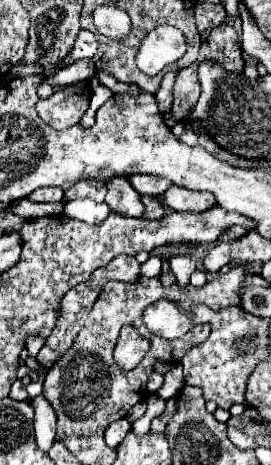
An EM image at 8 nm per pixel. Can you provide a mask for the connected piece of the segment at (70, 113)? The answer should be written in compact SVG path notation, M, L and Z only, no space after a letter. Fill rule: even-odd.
M79 82L79 86L81 94L65 88L63 92L55 92L47 100L39 100L37 112L41 120L56 130L63 130L78 123L85 114L91 98L89 82Z

